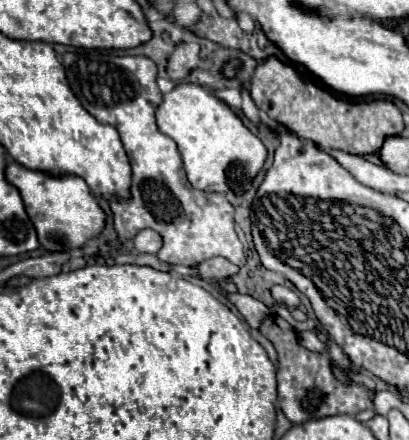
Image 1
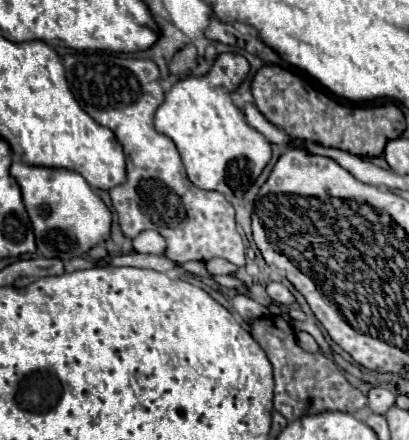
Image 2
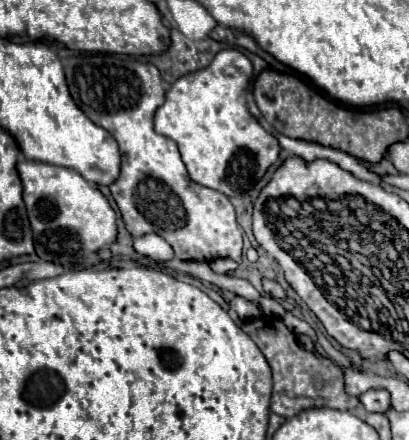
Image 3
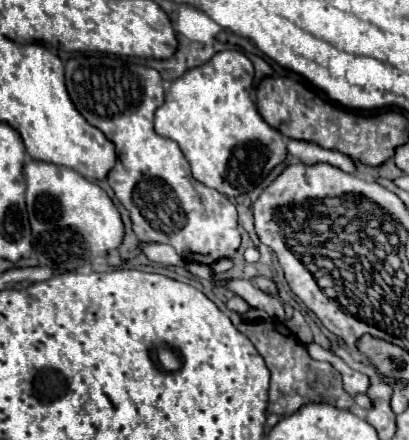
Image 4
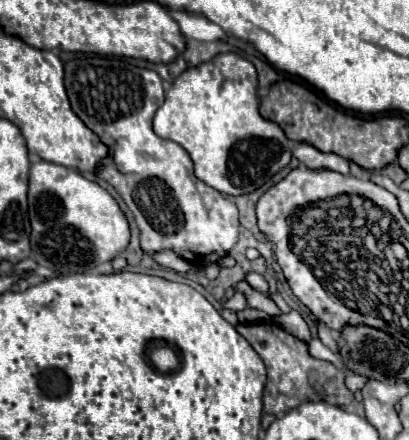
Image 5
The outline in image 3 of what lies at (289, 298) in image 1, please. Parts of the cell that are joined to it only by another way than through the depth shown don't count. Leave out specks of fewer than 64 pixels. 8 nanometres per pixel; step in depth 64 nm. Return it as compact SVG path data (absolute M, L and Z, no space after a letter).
M262 280L262 284L264 284L264 292L270 298L274 298L274 300L286 300L286 290L278 282L274 282L274 280Z

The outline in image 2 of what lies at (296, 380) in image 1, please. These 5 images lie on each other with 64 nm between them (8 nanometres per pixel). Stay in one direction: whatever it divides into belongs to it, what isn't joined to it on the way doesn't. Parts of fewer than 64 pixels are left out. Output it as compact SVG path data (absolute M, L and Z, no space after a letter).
M264 316L252 324L254 340L264 348L268 360L274 366L274 408L288 420L298 420L300 416L320 414L320 412L356 412L368 404L364 392L352 386L336 362L324 354L312 354L298 346L296 334L288 322L280 316Z

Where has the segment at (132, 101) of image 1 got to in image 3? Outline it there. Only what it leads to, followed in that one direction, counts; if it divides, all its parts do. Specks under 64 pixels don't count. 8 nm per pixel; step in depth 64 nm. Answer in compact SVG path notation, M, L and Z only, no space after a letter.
M88 52L68 58L66 80L80 110L94 124L106 128L120 146L124 158L122 174L110 186L110 192L122 212L126 230L134 238L148 232L160 234L180 260L212 262L216 258L232 258L240 264L242 232L236 224L234 206L222 192L192 182L188 172L184 172L176 142L154 132L154 112L164 104L158 68L150 62Z

